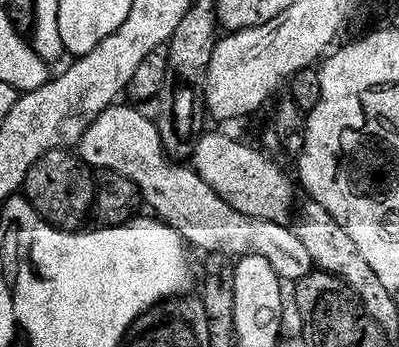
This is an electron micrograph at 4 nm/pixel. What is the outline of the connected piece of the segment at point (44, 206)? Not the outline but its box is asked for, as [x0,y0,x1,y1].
[22,149,98,231]

